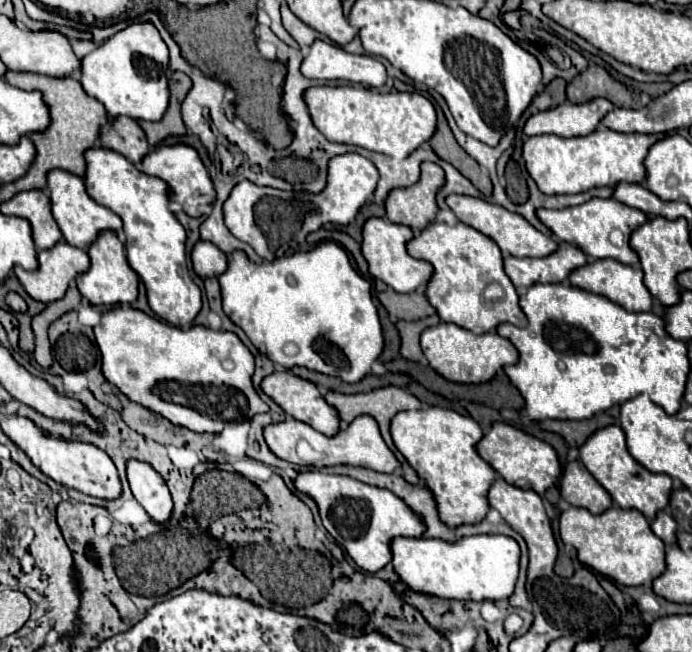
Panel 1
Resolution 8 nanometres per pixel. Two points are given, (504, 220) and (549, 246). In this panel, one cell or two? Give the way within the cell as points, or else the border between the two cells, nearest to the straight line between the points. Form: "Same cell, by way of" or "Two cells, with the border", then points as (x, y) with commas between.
Same cell, by way of (516, 222)

